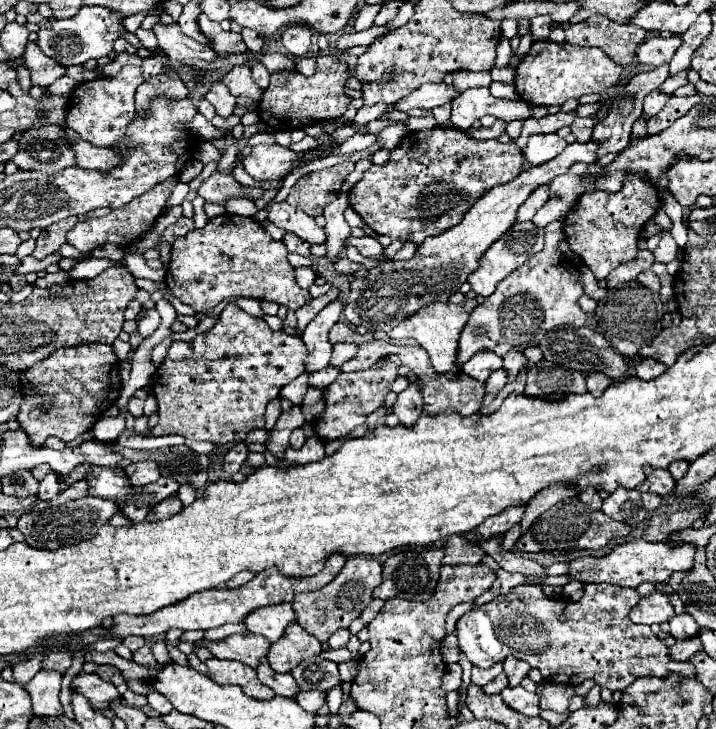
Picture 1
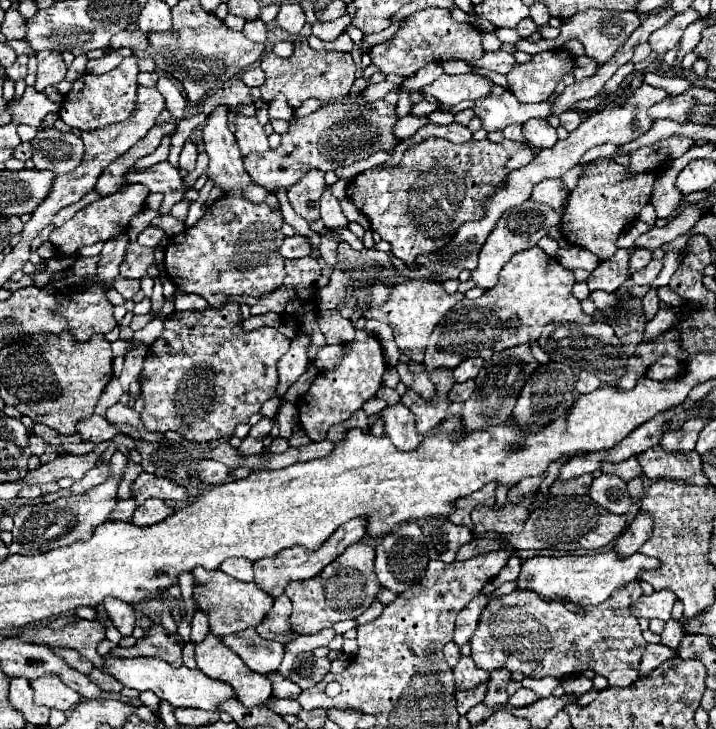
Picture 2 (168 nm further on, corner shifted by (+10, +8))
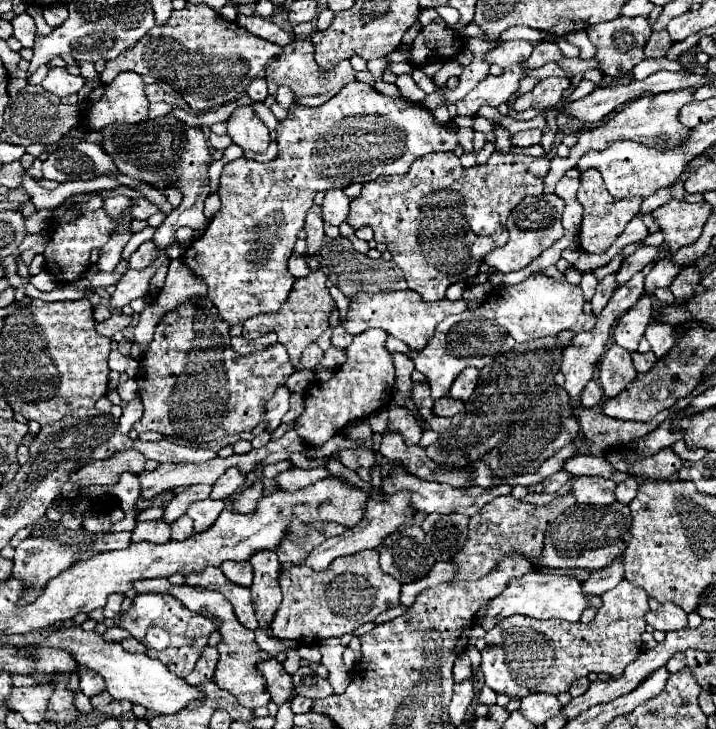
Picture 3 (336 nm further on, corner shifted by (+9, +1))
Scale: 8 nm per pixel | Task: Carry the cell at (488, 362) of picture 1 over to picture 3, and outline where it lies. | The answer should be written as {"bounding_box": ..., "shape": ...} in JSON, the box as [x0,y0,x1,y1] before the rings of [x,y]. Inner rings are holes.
{"bounding_box":[449,367,479,401],"shape":[[[469,367],[467,371],[463,371],[463,373],[455,379],[455,383],[451,385],[449,395],[455,397],[455,399],[463,399],[463,401],[467,401],[467,399],[471,397],[471,393],[473,393],[475,385],[477,385],[477,377],[479,377],[479,369]]]}

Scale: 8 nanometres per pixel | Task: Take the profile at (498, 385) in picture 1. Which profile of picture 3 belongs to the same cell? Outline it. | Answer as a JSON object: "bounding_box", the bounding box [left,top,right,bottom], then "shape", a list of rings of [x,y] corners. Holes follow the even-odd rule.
{"bounding_box":[433,397,465,417],"shape":[[[441,397],[435,401],[433,413],[441,415],[441,417],[453,417],[455,413],[459,413],[463,409],[465,403],[461,403],[461,399],[453,399],[453,397]]]}

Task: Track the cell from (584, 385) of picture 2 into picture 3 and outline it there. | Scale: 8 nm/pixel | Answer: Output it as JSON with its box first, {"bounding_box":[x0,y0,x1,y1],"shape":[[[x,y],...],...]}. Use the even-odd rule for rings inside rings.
{"bounding_box":[579,379,603,409],"shape":[[[591,379],[591,381],[585,385],[579,403],[581,403],[581,407],[591,409],[591,407],[597,407],[597,405],[601,403],[601,399],[603,399],[603,391],[601,391],[601,387],[599,387],[597,381]]]}

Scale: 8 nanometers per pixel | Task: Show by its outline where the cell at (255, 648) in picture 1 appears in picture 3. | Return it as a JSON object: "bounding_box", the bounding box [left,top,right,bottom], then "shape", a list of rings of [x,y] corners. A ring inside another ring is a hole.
{"bounding_box":[257,657,293,705],"shape":[[[271,657],[267,661],[261,661],[257,665],[257,671],[267,681],[267,691],[271,693],[271,697],[277,705],[281,705],[283,701],[289,699],[293,683],[291,683],[291,675],[285,671],[281,661],[277,661],[275,657]]]}

